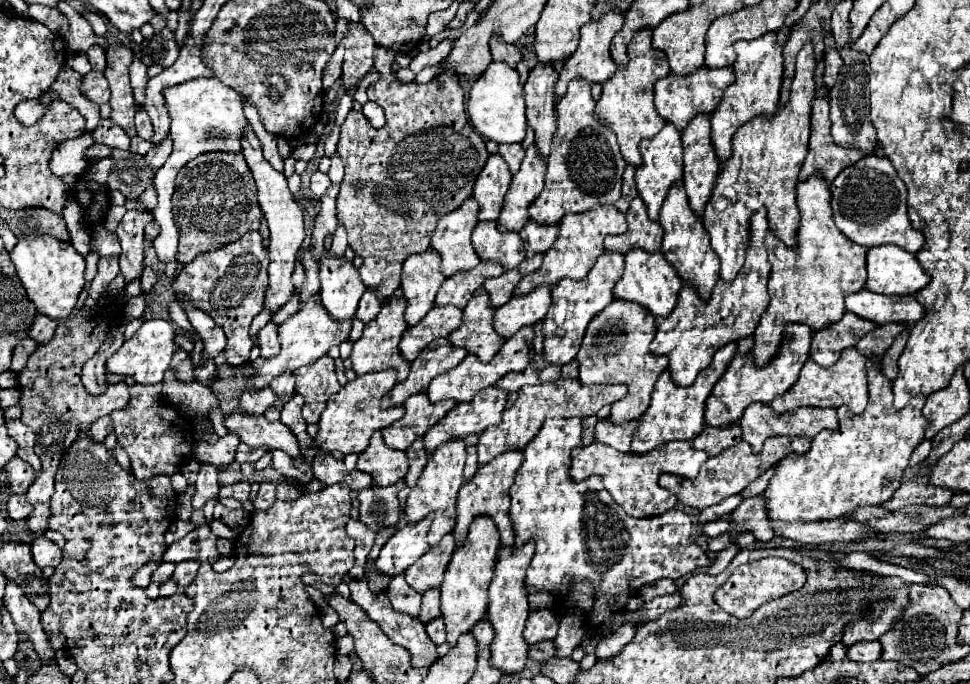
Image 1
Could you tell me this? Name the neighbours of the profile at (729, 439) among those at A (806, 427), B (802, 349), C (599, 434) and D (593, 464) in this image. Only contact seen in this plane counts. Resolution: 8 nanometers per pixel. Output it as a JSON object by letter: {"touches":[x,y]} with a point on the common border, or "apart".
{"A":{"touches":[741,431]},"B":{"touches":[723,426]},"C":"apart","D":{"touches":[698,449]}}

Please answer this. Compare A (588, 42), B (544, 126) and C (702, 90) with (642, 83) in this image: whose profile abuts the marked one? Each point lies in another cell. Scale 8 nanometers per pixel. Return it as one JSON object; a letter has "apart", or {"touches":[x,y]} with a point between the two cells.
{"A":{"touches":[611,76]},"B":"apart","C":{"touches":[653,99]}}

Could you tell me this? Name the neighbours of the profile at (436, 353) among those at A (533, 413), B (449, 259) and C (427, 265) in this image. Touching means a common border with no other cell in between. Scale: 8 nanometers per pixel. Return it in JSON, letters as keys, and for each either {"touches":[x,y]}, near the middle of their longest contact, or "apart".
{"A":"apart","B":"apart","C":"apart"}

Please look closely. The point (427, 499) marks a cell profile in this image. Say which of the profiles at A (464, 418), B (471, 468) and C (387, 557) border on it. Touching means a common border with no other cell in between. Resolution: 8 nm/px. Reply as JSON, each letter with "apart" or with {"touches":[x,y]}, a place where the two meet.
{"A":{"touches":[444,443]},"B":{"touches":[465,464]},"C":{"touches":[428,529]}}

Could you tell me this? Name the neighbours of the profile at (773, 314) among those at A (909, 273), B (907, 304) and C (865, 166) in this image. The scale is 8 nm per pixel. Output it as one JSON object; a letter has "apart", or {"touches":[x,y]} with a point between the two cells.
{"A":{"touches":[865,269]},"B":{"touches":[850,294]},"C":{"touches":[838,227]}}

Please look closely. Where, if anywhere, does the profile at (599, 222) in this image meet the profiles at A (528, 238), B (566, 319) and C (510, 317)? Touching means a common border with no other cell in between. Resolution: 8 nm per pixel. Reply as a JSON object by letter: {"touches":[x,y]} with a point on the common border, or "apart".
{"A":{"touches":[554,241]},"B":{"touches":[583,278]},"C":{"touches":[533,290]}}

